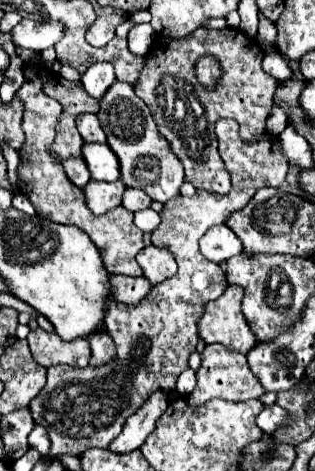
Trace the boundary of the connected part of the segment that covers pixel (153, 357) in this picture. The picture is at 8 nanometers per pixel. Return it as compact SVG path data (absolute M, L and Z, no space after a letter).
M219 119L215 123L215 135L219 141L219 155L225 161L227 171L231 173L231 191L227 195L215 195L209 191L197 191L193 197L177 197L173 201L167 201L161 209L161 225L153 231L151 243L155 247L169 249L175 255L175 261L179 265L179 273L175 273L171 279L165 279L159 285L153 285L149 295L141 299L137 305L125 305L117 301L109 301L105 307L105 327L109 335L115 341L117 355L101 367L73 367L73 365L55 365L47 369L47 385L41 389L41 393L31 401L29 409L33 413L35 423L43 425L51 439L51 451L53 455L69 453L69 455L81 455L85 449L91 447L109 447L109 443L121 433L125 421L141 409L141 405L155 393L155 391L173 391L177 377L189 369L189 355L197 349L199 333L197 333L197 317L201 317L205 303L211 299L217 299L223 295L223 289L227 287L225 273L221 267L209 259L205 259L199 251L199 239L205 235L205 231L213 225L221 225L229 219L231 213L243 209L249 199L257 193L261 187L281 187L289 163L281 155L279 139L269 135L255 143L243 143L239 137L239 125L233 119Z

